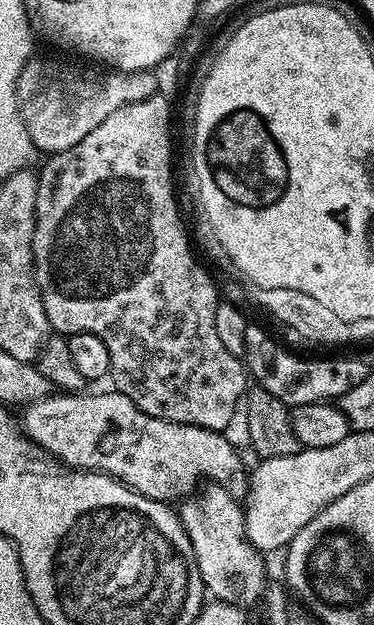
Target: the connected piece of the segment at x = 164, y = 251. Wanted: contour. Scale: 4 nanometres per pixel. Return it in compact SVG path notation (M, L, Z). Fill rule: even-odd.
M156 93L145 101L137 101L133 105L121 105L117 113L109 113L89 137L77 141L73 149L65 149L50 156L43 171L38 172L39 188L37 189L37 209L35 210L35 228L33 229L33 257L35 258L35 281L39 292L43 295L45 315L49 317L52 332L60 336L77 333L93 333L93 337L101 337L109 349L111 374L109 376L114 390L120 391L137 409L149 413L153 417L161 417L165 421L173 421L181 425L197 425L201 429L223 432L229 425L229 417L233 417L233 409L237 409L237 401L244 398L249 387L249 372L240 356L229 353L225 344L217 337L217 305L221 295L215 288L207 271L195 260L191 252L191 239L187 236L187 227L183 224L183 215L179 212L179 203L175 200L175 183L171 180L171 102L168 96Z

